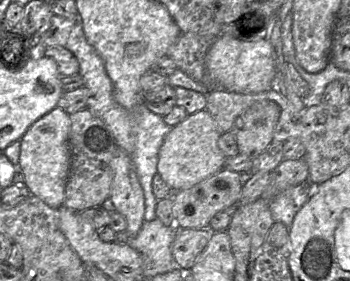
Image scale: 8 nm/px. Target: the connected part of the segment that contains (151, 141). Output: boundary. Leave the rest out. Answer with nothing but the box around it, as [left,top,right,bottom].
[65,20,172,221]

